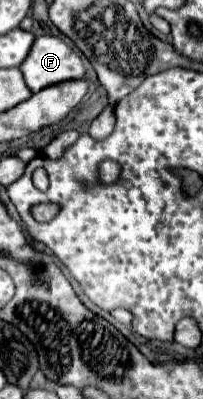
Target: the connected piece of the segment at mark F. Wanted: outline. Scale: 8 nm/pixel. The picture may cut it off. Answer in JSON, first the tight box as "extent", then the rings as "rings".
{"extent":[20,35,84,93],"rings":[[[52,35],[36,37],[30,55],[20,65],[20,69],[32,93],[38,93],[40,89],[62,81],[84,77],[81,53]]]}

